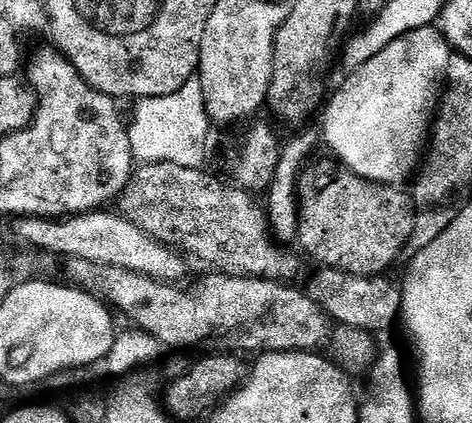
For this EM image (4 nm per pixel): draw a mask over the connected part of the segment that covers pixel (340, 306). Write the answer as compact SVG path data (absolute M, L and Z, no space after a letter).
M319 269L319 274L310 282L310 299L325 312L327 319L335 323L351 326L369 332L386 330L400 318L402 293L397 285L389 282L389 277L375 276L361 278L355 274L345 274L343 270Z

